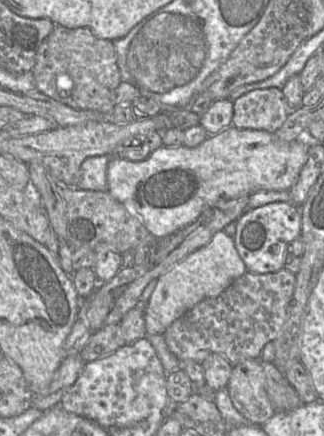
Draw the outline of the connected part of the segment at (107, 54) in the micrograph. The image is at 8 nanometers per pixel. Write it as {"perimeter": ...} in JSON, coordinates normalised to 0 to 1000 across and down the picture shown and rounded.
{"perimeter":[[[170,60],[120,106],[105,154],[108,209],[228,250],[340,261],[373,170],[346,94],[296,85],[272,64]]]}

